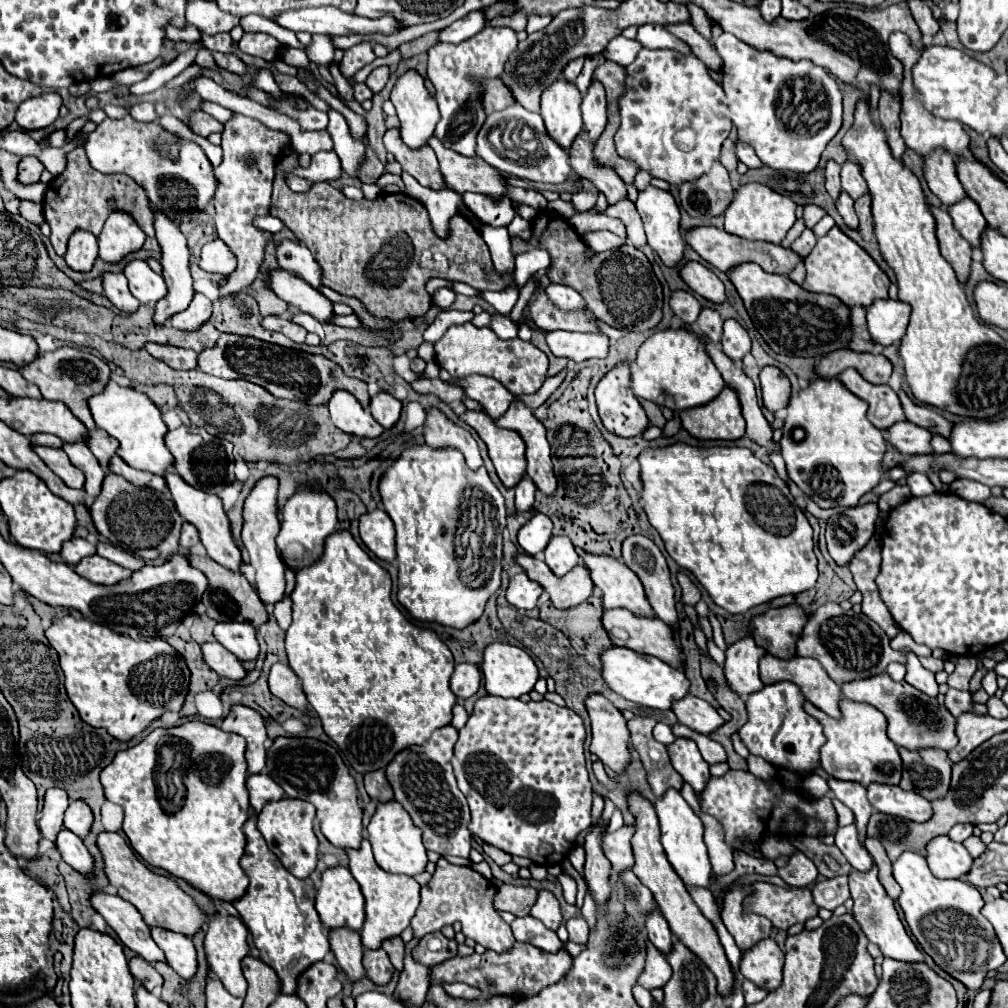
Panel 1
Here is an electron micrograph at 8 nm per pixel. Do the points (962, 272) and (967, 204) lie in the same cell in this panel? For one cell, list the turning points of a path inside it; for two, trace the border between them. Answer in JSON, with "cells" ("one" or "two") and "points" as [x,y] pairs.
{"cells":"two","points":[[947,207],[956,230],[962,235],[964,240],[968,241],[968,244],[973,249]]}

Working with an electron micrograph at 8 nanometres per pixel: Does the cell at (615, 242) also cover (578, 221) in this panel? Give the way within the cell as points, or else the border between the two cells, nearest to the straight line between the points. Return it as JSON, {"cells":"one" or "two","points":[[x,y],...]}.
{"cells":"two","points":[[581,235],[584,232],[589,231],[609,230],[610,232],[613,232],[614,234],[620,236],[620,238],[625,239]]}

